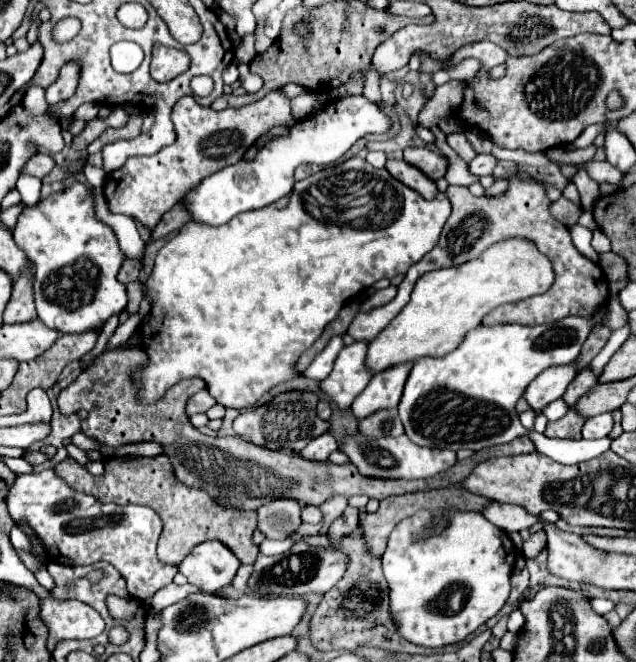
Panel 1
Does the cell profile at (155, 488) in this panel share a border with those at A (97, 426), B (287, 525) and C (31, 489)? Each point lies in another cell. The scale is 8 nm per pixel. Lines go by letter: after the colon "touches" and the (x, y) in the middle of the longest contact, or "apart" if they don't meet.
A: touches (202, 489)
B: touches (257, 520)
C: touches (121, 503)

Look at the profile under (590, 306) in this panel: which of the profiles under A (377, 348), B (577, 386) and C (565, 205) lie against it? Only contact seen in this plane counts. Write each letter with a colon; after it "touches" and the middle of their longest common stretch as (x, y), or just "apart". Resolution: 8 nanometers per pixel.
A: touches (471, 260)
B: apart
C: touches (554, 217)

